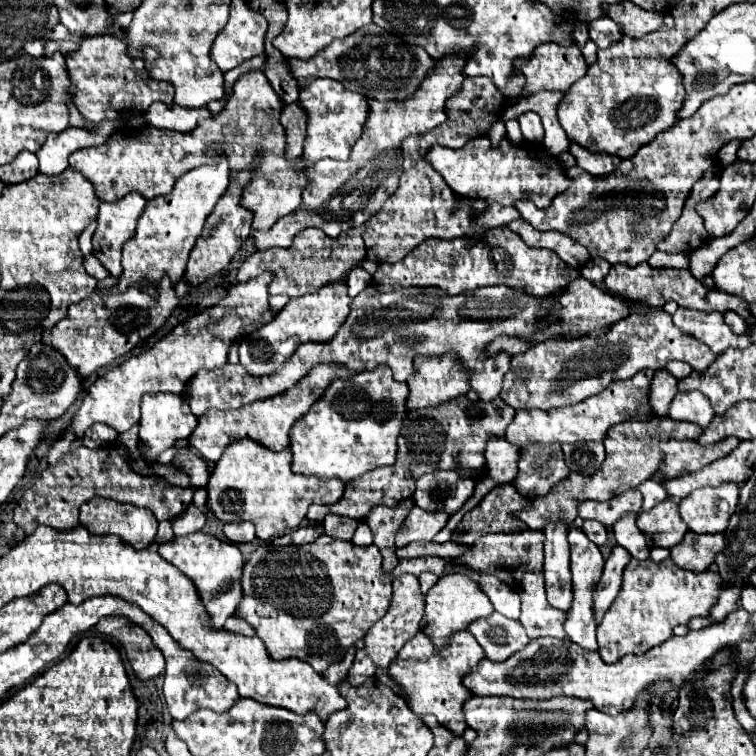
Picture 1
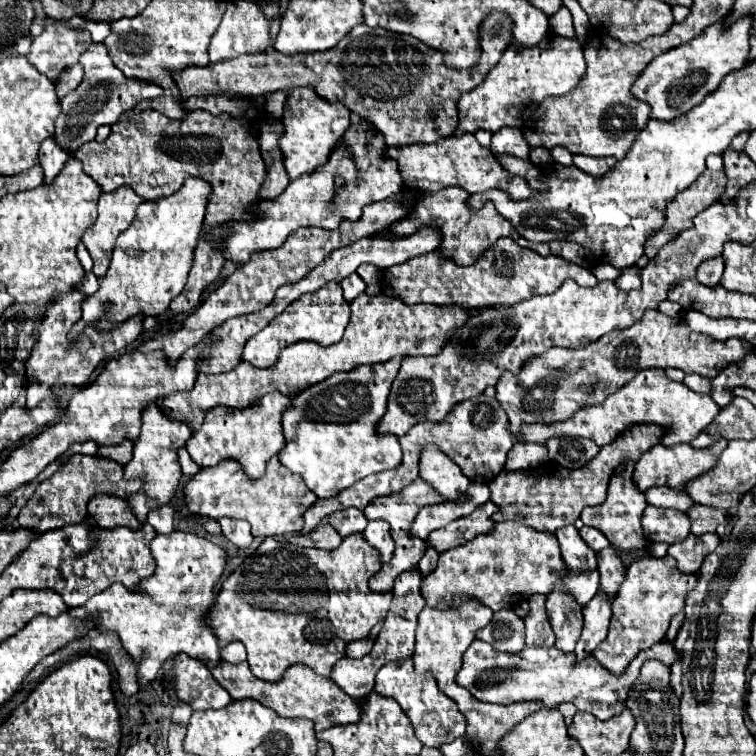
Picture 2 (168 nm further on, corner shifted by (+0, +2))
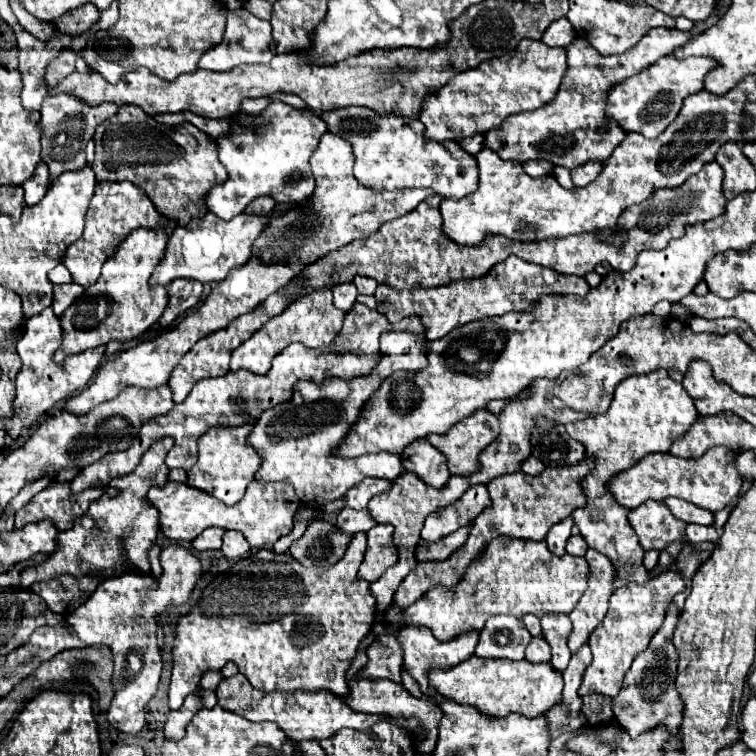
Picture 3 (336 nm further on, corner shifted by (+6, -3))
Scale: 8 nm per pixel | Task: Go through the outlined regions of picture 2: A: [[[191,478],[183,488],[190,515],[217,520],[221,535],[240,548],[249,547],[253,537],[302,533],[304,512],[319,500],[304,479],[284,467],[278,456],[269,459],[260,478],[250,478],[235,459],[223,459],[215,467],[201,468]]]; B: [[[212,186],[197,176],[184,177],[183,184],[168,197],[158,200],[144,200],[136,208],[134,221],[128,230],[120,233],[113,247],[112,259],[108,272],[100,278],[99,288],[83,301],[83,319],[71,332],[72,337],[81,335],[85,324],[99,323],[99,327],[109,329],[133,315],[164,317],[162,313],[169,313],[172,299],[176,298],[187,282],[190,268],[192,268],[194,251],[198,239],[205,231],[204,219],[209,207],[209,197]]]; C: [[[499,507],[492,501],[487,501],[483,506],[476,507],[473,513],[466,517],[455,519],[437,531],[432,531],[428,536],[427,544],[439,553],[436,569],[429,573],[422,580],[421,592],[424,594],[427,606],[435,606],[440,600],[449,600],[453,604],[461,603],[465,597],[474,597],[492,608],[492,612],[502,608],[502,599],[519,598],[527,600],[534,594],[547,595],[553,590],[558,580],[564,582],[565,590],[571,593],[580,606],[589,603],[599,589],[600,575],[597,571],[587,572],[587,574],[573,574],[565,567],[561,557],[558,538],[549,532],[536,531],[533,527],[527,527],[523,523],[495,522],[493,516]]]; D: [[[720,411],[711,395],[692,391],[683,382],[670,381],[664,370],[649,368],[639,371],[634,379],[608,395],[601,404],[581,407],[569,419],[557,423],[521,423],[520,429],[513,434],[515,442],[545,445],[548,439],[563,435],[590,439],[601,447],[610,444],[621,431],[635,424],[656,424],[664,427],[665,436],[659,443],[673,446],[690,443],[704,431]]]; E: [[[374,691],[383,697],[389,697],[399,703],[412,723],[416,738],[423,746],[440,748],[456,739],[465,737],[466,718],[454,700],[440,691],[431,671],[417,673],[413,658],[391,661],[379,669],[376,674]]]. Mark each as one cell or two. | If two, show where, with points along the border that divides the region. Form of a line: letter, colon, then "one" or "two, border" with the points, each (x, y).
A: two, border (217, 520), (224, 516), (243, 519), (250, 525), (250, 531), (253, 536)
B: one
C: two, border (496, 522), (487, 532), (480, 533), (464, 544), (444, 550), (440, 554)
D: one
E: one

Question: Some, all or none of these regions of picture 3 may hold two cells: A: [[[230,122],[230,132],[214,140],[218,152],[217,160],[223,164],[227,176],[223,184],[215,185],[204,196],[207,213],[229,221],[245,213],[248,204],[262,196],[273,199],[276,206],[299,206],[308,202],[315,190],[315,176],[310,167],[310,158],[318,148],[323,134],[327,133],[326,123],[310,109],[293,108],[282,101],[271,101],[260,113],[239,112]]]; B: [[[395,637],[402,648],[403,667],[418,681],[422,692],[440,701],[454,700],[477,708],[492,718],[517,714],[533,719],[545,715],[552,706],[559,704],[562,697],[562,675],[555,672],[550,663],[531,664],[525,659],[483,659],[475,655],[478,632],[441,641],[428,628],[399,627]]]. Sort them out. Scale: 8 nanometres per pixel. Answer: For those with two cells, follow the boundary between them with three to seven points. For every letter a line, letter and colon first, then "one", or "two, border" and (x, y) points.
A: one
B: two, border (474, 655), (455, 665), (433, 667), (426, 674), (429, 687), (443, 698)

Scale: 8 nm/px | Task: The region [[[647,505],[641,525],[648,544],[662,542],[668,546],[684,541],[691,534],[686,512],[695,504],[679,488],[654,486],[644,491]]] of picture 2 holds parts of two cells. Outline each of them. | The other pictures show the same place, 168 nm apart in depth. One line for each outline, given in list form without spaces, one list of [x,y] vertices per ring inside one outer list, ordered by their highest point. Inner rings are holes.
[[[654,486],[644,491],[646,502],[652,506],[661,506],[661,508],[675,508],[678,511],[686,513],[695,501],[693,501],[686,492],[679,488]]]
[[[647,505],[641,525],[648,544],[662,542],[670,546],[691,534],[688,515],[675,508]]]

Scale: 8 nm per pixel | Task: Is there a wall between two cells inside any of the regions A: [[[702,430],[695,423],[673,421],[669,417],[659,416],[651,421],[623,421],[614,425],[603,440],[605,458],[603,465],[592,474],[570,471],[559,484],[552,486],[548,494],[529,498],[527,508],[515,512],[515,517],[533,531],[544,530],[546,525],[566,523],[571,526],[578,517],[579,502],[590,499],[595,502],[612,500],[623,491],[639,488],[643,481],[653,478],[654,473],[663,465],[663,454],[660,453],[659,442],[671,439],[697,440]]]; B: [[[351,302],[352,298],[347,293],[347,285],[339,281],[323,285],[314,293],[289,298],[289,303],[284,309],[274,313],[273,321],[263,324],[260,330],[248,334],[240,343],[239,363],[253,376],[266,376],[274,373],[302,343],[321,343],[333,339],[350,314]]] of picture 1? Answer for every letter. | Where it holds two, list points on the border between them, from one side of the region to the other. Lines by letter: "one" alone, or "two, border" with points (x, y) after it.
A: one
B: one

